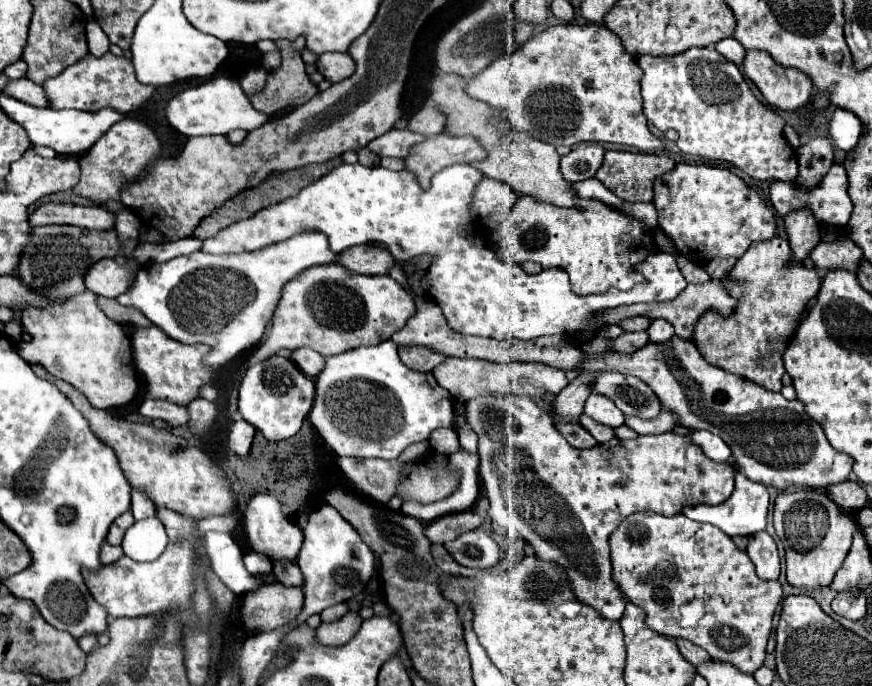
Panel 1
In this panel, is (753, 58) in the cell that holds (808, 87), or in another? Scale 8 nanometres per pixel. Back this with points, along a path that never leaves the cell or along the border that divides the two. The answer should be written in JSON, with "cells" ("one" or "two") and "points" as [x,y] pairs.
{"cells":"one","points":[[804,92],[798,100],[792,90],[772,95],[757,76]]}

